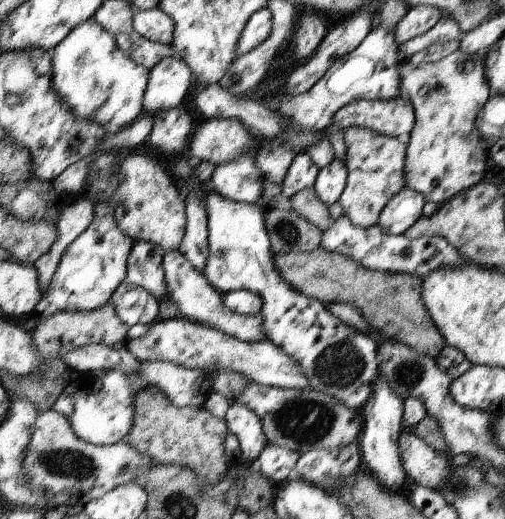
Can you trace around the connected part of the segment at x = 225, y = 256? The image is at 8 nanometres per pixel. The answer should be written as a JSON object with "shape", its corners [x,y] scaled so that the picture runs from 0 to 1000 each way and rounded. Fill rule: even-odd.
{"shape":[[[406,360],[406,410],[410,410],[412,476],[410,511],[402,530],[440,568],[469,559],[493,559],[513,566],[521,576],[517,611],[521,611],[521,638],[525,655],[537,657],[560,674],[572,688],[580,688],[600,711],[618,750],[628,750],[663,765],[691,788],[715,792],[739,757],[739,742],[750,730],[750,692],[745,657],[729,645],[711,642],[703,630],[683,626],[659,603],[648,599],[642,582],[608,572],[580,557],[568,541],[560,541],[556,526],[545,514],[545,489],[537,484],[535,457],[525,437],[523,403],[515,391],[469,391],[450,380],[438,380],[418,360]]]}

